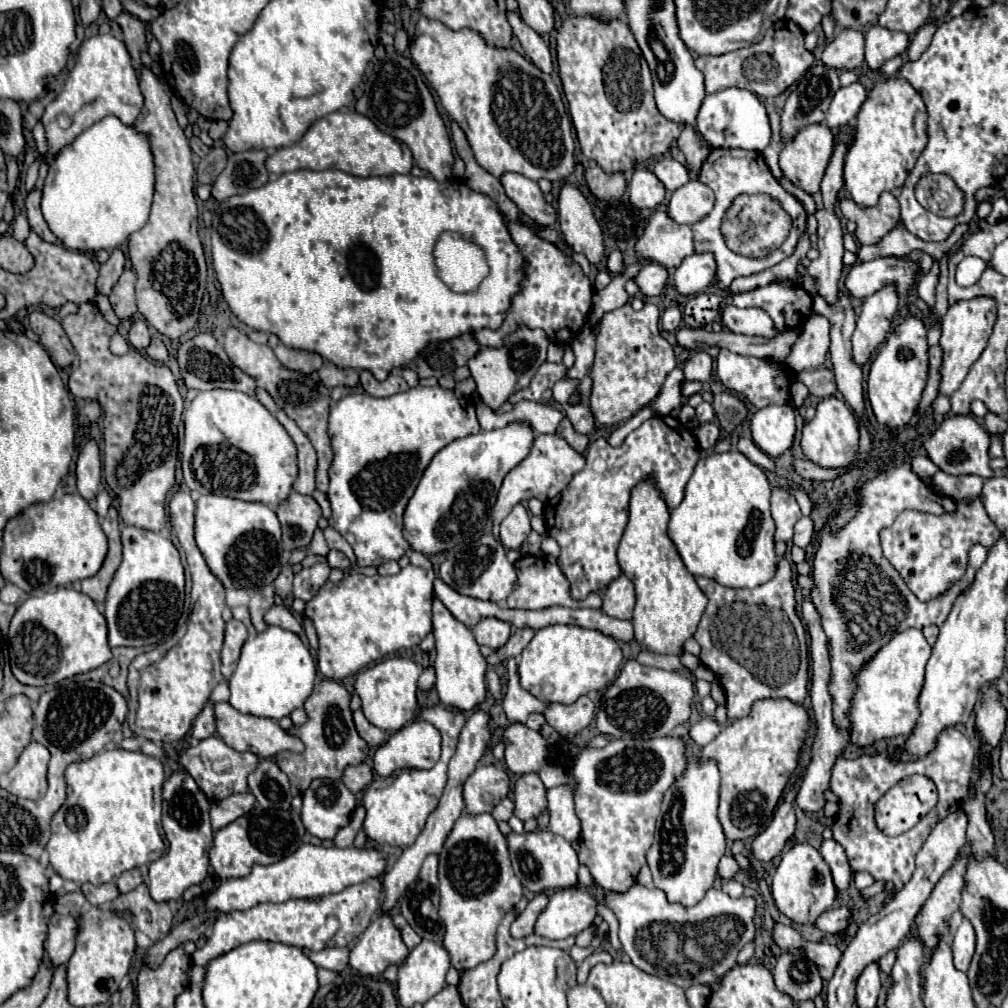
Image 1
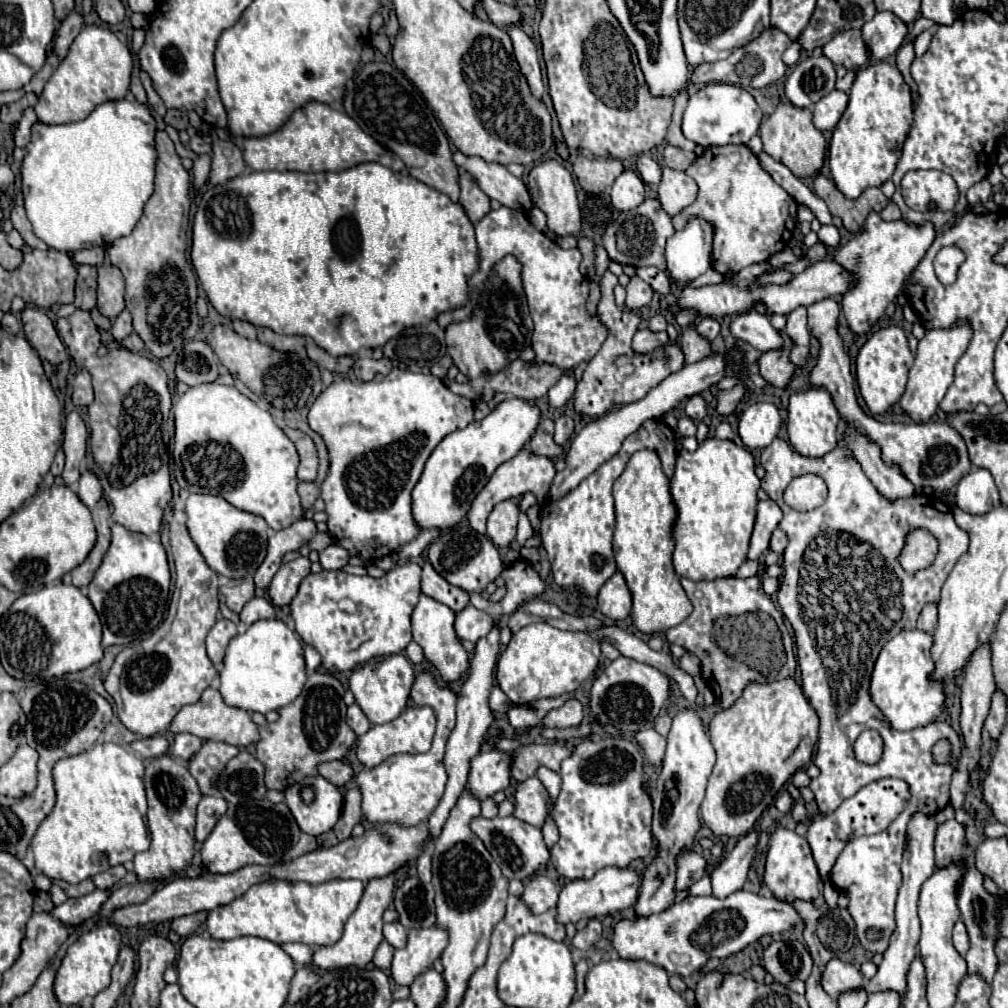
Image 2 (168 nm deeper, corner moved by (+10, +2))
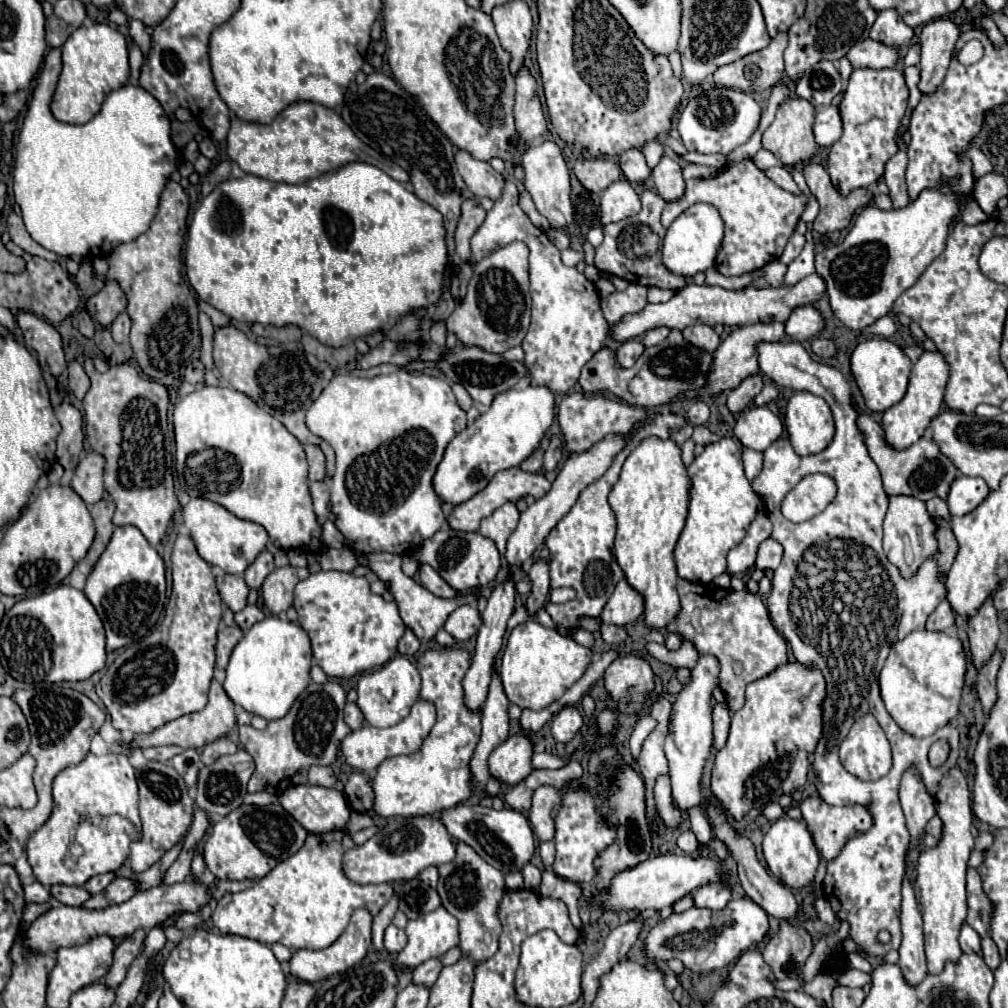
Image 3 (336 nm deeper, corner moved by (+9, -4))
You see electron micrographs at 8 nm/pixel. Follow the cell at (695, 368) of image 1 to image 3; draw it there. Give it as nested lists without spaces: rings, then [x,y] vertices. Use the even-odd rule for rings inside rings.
[[[697,324],[697,326],[689,326],[683,330],[683,338],[693,344],[695,348],[699,350],[705,350],[705,352],[715,352],[715,348],[719,346],[719,336],[715,334],[715,330],[711,326],[705,326],[705,324]]]

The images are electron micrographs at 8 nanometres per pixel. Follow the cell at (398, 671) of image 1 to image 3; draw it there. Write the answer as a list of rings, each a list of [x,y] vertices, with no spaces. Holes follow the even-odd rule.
[[[397,654],[385,666],[381,666],[373,672],[361,674],[361,678],[357,682],[357,694],[359,694],[357,706],[361,708],[361,712],[365,714],[365,720],[371,726],[389,728],[393,724],[399,724],[409,714],[411,706],[419,698],[419,688],[421,688],[421,676],[419,676],[417,668],[413,666],[413,662],[407,656]]]

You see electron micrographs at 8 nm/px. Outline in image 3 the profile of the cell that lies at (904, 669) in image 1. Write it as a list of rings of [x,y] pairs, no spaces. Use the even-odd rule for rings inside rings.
[[[917,630],[891,646],[881,668],[879,686],[887,712],[897,726],[911,736],[931,736],[959,710],[965,676],[965,654],[957,638],[945,632]]]

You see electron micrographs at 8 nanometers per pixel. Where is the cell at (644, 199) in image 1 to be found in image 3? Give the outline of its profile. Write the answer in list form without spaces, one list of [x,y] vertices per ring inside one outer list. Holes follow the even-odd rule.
[[[617,180],[605,190],[601,198],[603,224],[619,222],[625,220],[627,216],[635,216],[639,208],[641,208],[641,200],[633,190],[633,186],[627,180]]]

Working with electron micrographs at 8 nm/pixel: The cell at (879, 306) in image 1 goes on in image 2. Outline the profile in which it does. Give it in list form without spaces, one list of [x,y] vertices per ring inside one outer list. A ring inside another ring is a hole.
[[[870,212],[864,230],[832,252],[832,260],[844,266],[844,270],[848,270],[850,274],[854,274],[854,286],[846,290],[840,300],[842,314],[854,334],[864,334],[878,322],[886,306],[900,294],[904,280],[914,272],[926,250],[932,246],[934,238],[936,228],[932,222],[914,226],[902,218],[882,220],[878,212]]]

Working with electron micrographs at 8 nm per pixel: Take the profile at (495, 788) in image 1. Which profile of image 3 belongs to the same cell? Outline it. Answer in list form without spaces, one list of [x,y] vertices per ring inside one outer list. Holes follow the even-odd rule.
[[[515,734],[497,746],[489,756],[489,776],[501,784],[513,786],[529,776],[533,746],[525,734]]]

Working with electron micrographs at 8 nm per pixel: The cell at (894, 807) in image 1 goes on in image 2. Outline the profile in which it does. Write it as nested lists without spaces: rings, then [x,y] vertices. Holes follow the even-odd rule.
[[[882,778],[876,780],[868,786],[864,786],[862,790],[858,790],[858,794],[854,794],[852,798],[844,800],[838,810],[834,810],[834,814],[816,814],[810,818],[808,824],[808,832],[806,832],[806,840],[812,848],[818,872],[822,876],[822,880],[828,880],[828,874],[838,858],[838,854],[844,850],[846,842],[857,836],[874,835],[888,828],[888,824],[904,810],[906,802],[910,798],[908,792],[908,784],[902,780],[894,780],[894,778]]]

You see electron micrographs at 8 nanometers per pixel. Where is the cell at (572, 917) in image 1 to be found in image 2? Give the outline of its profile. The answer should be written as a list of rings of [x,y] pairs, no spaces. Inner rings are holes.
[[[608,866],[598,870],[598,874],[594,874],[594,878],[590,880],[572,880],[568,882],[558,898],[558,922],[568,924],[568,922],[578,922],[582,918],[604,918],[608,914],[618,914],[630,906],[634,906],[634,902],[638,900],[640,894],[640,884],[642,884],[642,874],[644,870],[636,868],[636,866],[626,866],[626,868],[616,868],[616,866]]]

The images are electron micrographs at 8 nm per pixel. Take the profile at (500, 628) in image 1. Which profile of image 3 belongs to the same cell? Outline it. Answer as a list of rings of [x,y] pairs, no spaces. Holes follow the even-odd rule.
[[[459,606],[445,622],[445,630],[457,640],[457,642],[467,642],[469,638],[477,636],[483,620],[481,614],[475,606]]]

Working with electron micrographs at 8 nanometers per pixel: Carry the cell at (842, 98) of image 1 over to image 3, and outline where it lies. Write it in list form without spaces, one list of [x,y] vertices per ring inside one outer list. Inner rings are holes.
[[[821,106],[817,108],[813,132],[815,132],[815,142],[819,146],[831,146],[835,140],[841,136],[841,114],[837,106]]]

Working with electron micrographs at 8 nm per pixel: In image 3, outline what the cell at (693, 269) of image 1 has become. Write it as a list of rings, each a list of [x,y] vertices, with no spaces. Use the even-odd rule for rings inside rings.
[[[693,204],[669,226],[663,240],[663,264],[679,276],[695,276],[697,272],[707,272],[715,264],[721,240],[723,220],[717,208],[711,208],[711,204]]]

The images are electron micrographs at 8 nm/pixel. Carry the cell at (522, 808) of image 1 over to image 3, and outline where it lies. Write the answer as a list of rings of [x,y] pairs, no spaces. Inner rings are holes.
[[[539,786],[533,792],[531,808],[529,808],[529,822],[533,826],[535,836],[545,842],[553,840],[555,836],[555,812],[559,812],[559,794],[551,786]]]

